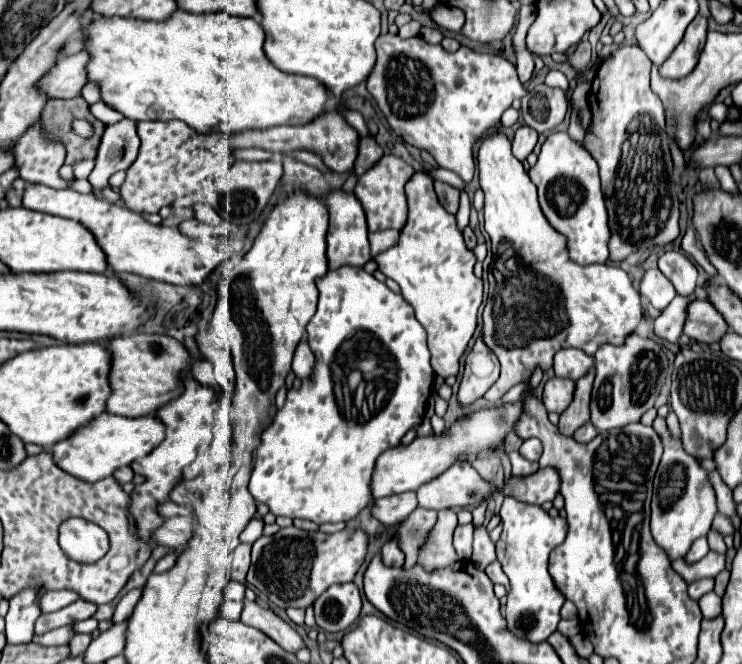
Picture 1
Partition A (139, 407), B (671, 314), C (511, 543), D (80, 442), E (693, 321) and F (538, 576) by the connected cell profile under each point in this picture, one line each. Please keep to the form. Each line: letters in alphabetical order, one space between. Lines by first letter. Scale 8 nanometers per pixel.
A
B
C F
D
E

